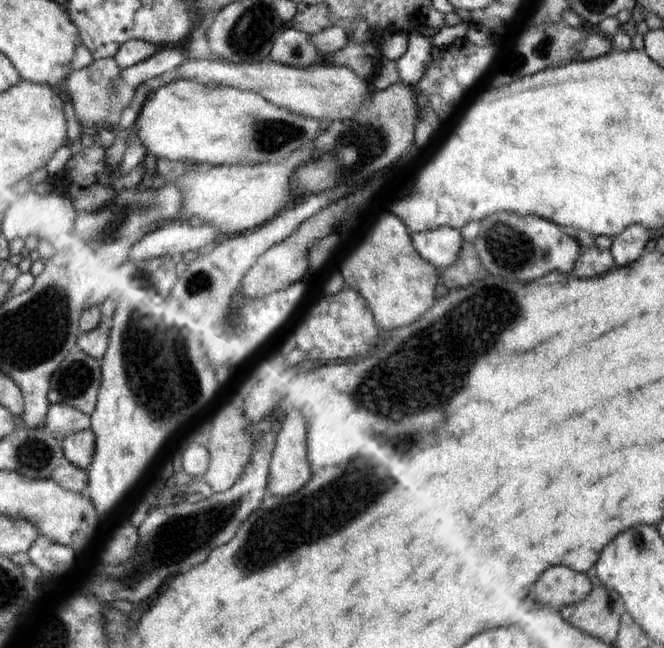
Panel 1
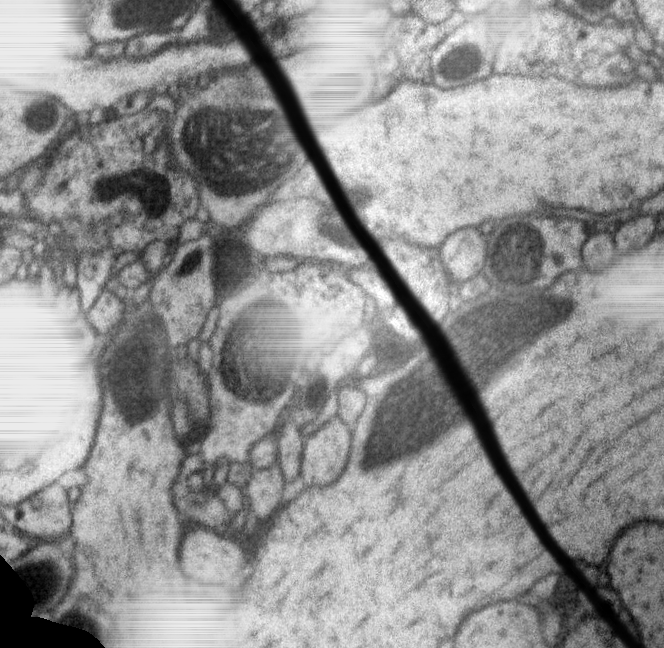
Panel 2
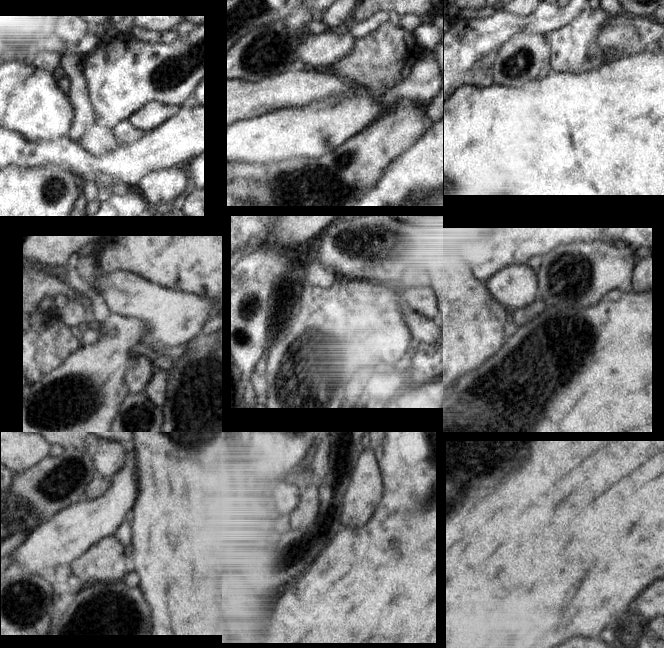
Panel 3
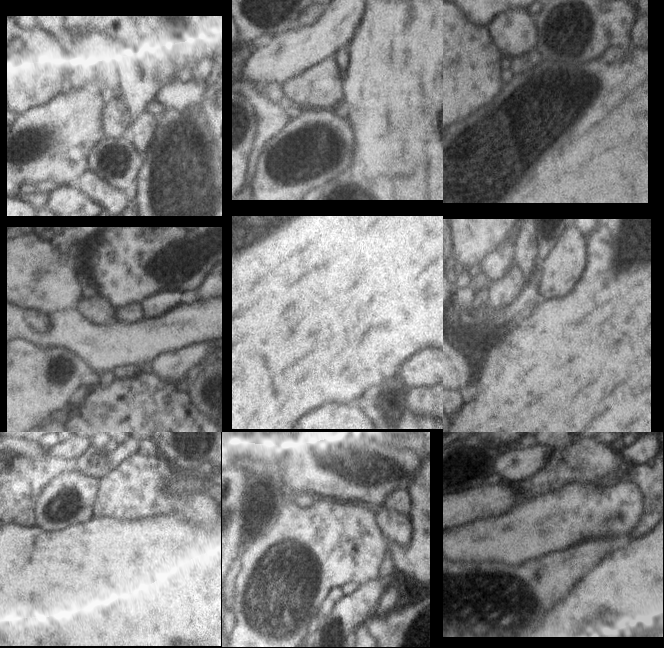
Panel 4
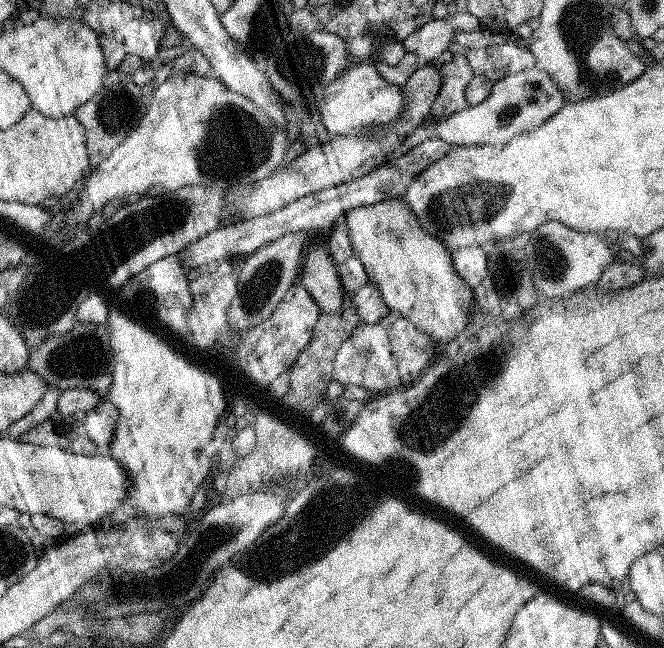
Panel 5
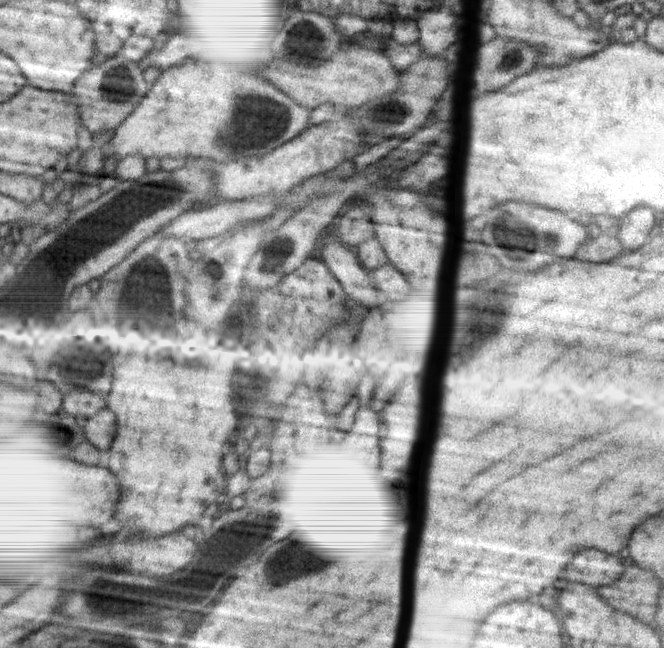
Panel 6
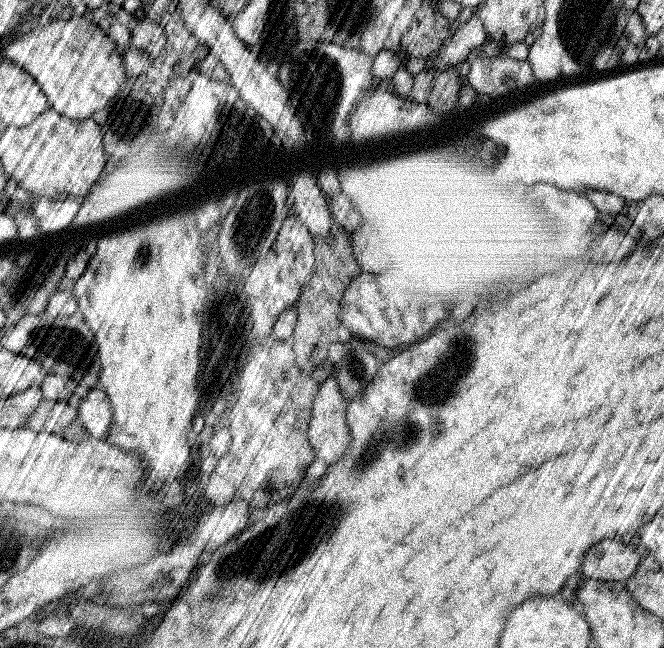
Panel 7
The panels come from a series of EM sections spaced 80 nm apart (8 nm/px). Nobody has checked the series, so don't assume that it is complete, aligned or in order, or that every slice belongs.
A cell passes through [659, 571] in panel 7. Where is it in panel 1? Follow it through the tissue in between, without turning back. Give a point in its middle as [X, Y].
[601, 615]

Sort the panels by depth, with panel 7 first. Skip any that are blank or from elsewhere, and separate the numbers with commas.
7, 5, 6, 1, 3, 4, 2

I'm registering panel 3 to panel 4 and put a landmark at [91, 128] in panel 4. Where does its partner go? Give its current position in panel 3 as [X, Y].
[110, 387]

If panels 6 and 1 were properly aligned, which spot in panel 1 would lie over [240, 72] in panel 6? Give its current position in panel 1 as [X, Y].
[238, 86]

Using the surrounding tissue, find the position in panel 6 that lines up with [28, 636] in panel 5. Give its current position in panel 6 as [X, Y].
[43, 642]

